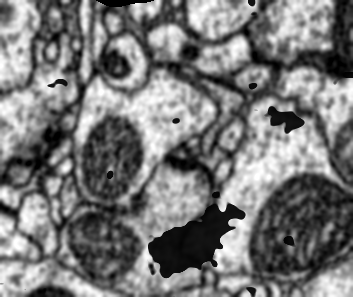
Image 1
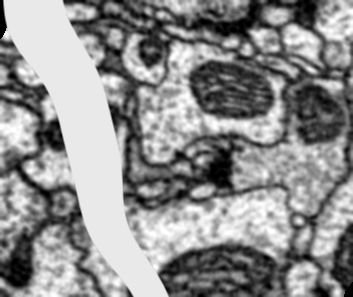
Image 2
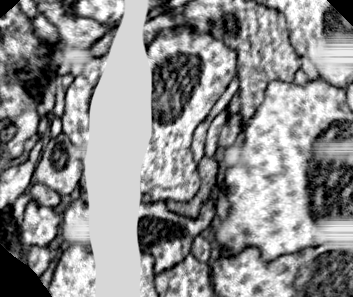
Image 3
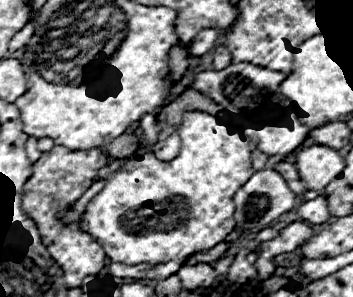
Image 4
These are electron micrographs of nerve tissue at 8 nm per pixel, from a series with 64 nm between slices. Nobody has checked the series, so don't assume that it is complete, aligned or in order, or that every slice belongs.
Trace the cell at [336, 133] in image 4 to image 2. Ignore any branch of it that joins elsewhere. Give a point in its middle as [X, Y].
[0, 75]

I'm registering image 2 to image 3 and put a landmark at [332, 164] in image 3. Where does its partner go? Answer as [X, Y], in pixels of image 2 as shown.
[218, 268]

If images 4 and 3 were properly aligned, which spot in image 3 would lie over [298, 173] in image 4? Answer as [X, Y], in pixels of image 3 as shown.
[49, 203]

